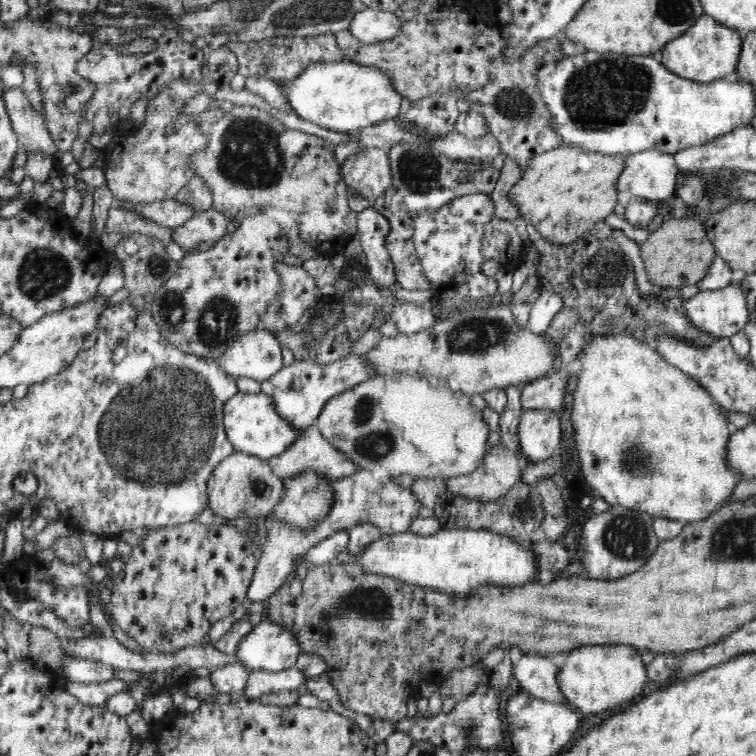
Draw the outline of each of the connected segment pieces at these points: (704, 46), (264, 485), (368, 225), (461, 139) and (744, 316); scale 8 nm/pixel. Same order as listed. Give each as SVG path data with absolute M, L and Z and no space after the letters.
M704 13L684 32L664 46L658 55L666 70L680 78L712 82L733 75L741 53L742 34Z
M235 450L215 466L208 480L208 506L228 518L266 516L282 496L283 488L281 479L273 473L267 460Z
M370 202L360 212L357 212L358 230L361 238L363 255L366 256L368 280L378 287L392 285L396 280L395 266L386 247L386 238L392 230L392 223L384 213L380 213Z
M454 132L448 134L445 140L433 143L432 148L445 154L452 160L464 160L469 158L481 159L482 161L505 158L501 144L497 142L495 136L488 132L483 138L467 138L462 133Z
M738 276L724 288L700 290L693 297L684 302L686 313L696 327L709 333L713 338L731 338L734 334L743 333L744 326L748 324L749 310L746 292L740 286Z

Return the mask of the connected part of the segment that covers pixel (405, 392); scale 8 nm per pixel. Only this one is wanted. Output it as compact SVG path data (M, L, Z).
M394 373L387 377L373 376L332 396L320 410L316 425L330 444L356 461L361 469L392 478L402 474L410 474L416 479L469 474L477 470L490 448L490 427L486 426L483 413L474 406L473 398L453 391L449 386L438 386L426 375Z

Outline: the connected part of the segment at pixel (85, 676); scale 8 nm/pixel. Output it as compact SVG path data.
M64 656L65 678L83 683L110 682L116 678L116 669L90 660L74 660Z

